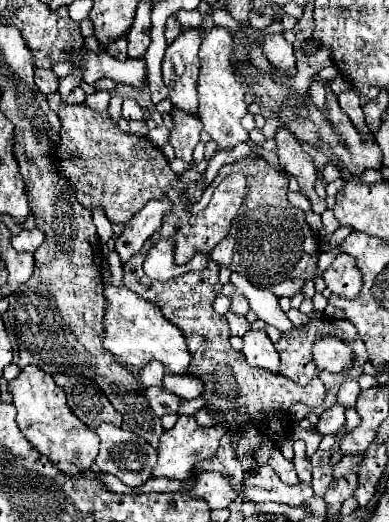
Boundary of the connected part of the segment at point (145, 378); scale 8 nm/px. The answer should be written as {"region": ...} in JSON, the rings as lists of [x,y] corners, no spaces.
{"region":[[[149,362],[149,366],[139,370],[139,380],[143,386],[161,386],[161,378],[165,374],[165,368],[159,362]]]}

